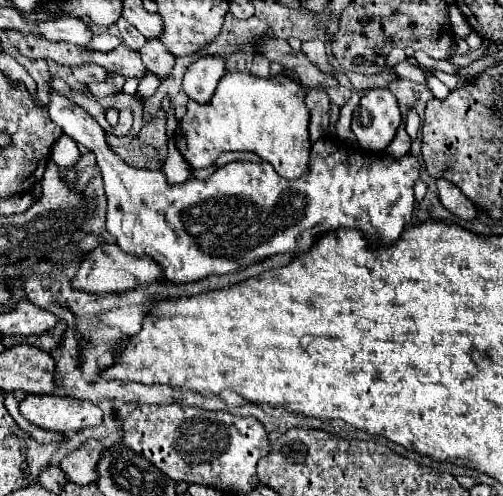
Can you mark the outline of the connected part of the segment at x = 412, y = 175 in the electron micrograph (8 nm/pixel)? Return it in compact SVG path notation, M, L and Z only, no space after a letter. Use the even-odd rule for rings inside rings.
M48 93L48 113L50 119L64 131L64 135L72 137L96 155L108 197L106 229L116 237L118 247L130 255L148 255L150 259L156 259L156 263L164 267L168 281L174 283L232 273L276 253L304 253L312 247L314 239L320 233L334 231L338 227L352 227L362 231L370 245L388 245L400 237L412 219L414 183L420 179L420 163L412 153L396 159L386 153L364 151L356 145L348 145L336 137L326 135L324 139L318 139L316 145L312 145L308 171L298 179L280 177L272 165L266 165L266 161L232 161L224 167L218 167L204 181L190 177L180 185L172 185L166 181L166 175L162 171L134 169L118 159L106 145L106 139L102 137L104 131L96 119L92 119L92 115L88 115L88 111L82 107L76 107L76 103L70 99L64 99L64 95Z

